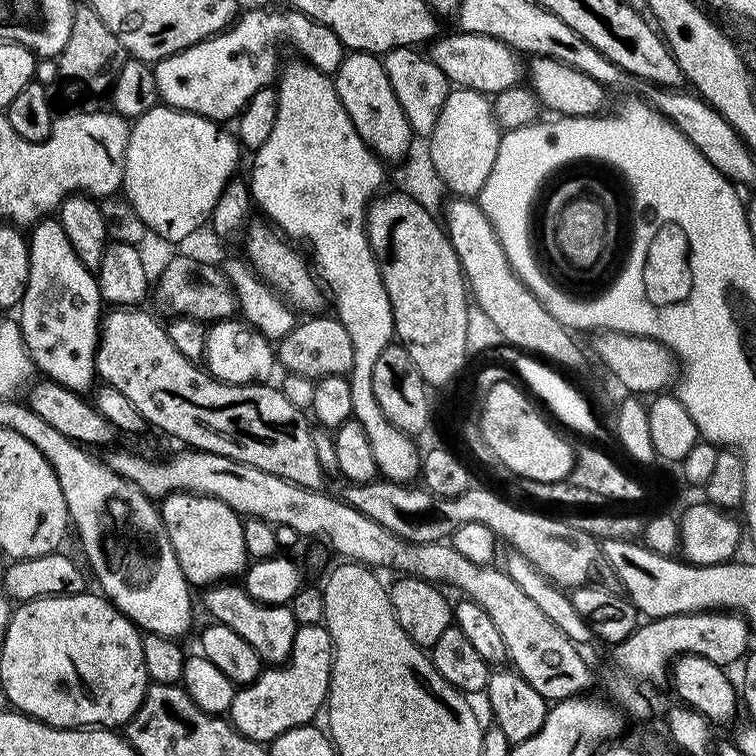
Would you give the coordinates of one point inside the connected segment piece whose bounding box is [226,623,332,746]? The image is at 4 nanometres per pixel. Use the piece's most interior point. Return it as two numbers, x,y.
284,697

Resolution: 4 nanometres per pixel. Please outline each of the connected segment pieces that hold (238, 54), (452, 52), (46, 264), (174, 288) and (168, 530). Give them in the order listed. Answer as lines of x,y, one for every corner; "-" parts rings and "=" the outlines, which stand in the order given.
248,12
228,25
224,31
209,40
200,40
194,46
182,50
154,64
156,90
159,99
169,108
179,108
181,112
193,112
195,116
205,116
217,122
235,121
240,111
248,105
250,87
259,85
268,76
264,68
256,69
248,64
260,60
264,55
276,52
276,43
285,40
297,48
299,55
313,64
319,72
335,74
343,62
346,49
338,34
318,21
311,20
303,12
=
459,30
453,32
453,36
441,35
430,44
430,58
436,63
438,70
446,74
449,85
495,94
507,88
517,87
521,83
521,57
516,49
486,34
470,34
=
45,218
31,225
28,236
28,257
30,270
26,290
18,305
18,323
21,328
25,348
32,359
35,371
41,377
58,382
70,390
81,394
93,391
92,383
97,383
96,351
100,345
100,326
102,323
102,301
100,287
96,281
96,273
88,268
74,254
74,246
70,246
70,238
66,238
66,230
62,230
59,219
=
176,256
160,272
160,281
155,281
156,304
172,318
187,318
201,322
230,320
237,315
236,291
225,278
223,271
204,260
192,256
=
173,492
163,497
158,507
164,519
164,533
189,585
211,586
239,577
247,569
250,557
242,538
244,520
239,512
226,506
226,502
209,496
194,496
190,492

